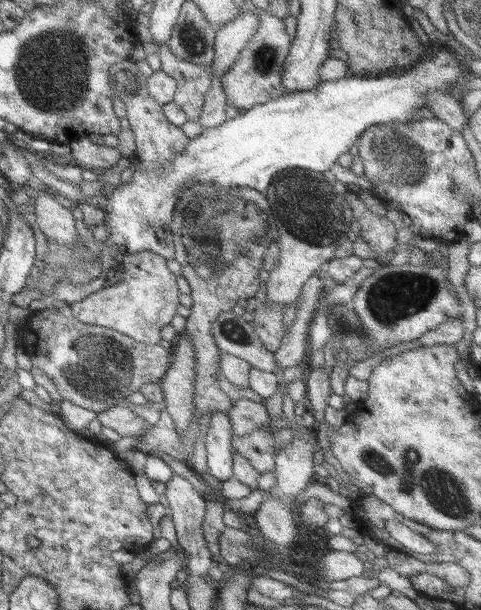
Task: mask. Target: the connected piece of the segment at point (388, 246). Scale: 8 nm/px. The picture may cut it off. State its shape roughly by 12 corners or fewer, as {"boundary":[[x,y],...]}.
{"boundary":[[360,195],[344,198],[362,239],[378,255],[397,248],[398,233],[386,216],[370,211]]}

